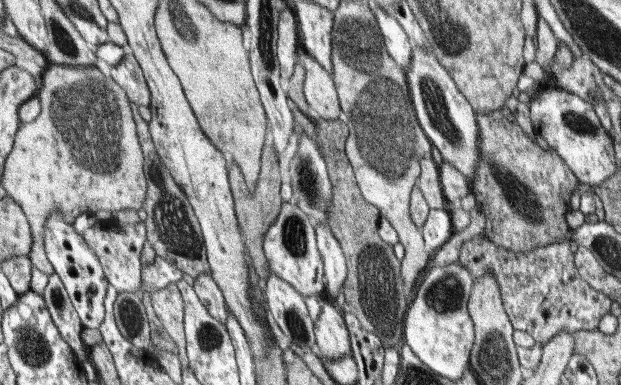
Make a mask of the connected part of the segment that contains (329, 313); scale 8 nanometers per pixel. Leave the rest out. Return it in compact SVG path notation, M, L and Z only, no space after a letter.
M330 299L321 301L322 313L317 321L317 342L320 357L329 360L350 356L350 339L341 311Z

